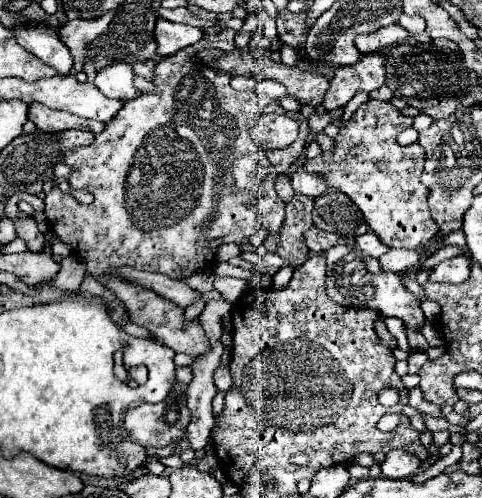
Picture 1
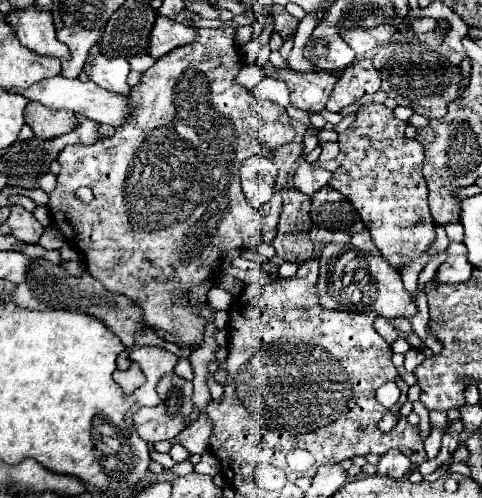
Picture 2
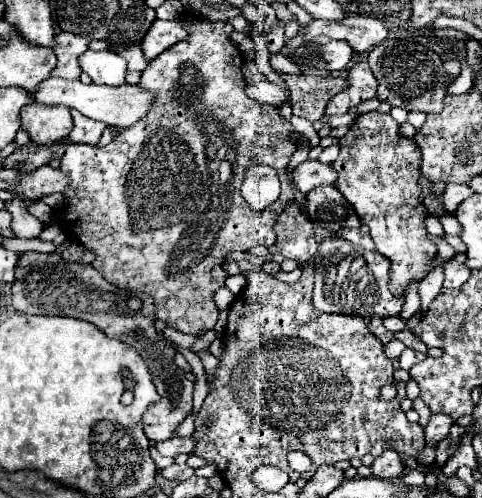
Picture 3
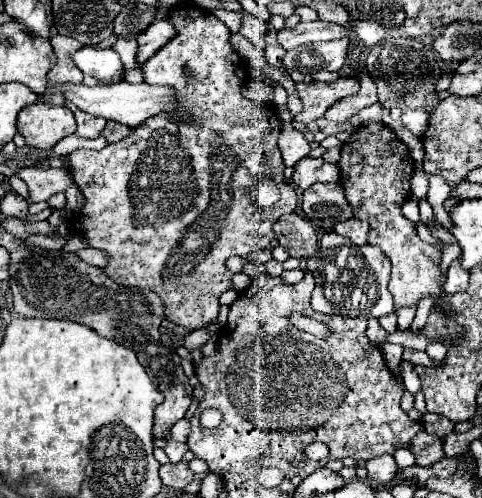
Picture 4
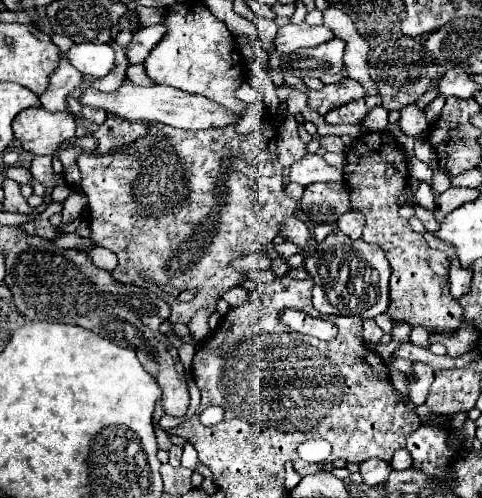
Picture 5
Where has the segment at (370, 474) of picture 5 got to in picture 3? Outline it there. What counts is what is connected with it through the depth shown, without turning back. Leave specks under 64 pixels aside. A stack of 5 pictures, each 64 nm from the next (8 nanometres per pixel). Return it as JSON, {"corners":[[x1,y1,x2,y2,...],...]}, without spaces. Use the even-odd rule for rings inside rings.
{"corners":[[386,450,382,456,378,456,372,464,372,476,380,480,394,480,400,478,404,472,404,460,400,458,398,452]]}

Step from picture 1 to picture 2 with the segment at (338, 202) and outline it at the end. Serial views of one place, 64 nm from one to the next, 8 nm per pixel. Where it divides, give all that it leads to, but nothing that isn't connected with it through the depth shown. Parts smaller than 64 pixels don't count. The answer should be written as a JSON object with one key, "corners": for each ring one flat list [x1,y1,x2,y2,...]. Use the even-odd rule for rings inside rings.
{"corners":[[324,186,320,192,316,192,312,220,316,222,314,226,322,226,326,230,340,230,348,234,364,230,364,222,360,220,360,214,352,208,348,198,344,198,330,186]]}

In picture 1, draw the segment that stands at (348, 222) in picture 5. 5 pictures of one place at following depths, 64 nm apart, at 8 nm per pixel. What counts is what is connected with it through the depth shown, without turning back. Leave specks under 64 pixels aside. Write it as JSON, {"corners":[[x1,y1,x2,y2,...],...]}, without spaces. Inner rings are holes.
{"corners":[[368,232,368,234,362,234,356,238,356,248,366,252,368,256,372,258,380,258,382,254,386,254,390,248,386,244,380,242,378,236,374,236,374,232]]}

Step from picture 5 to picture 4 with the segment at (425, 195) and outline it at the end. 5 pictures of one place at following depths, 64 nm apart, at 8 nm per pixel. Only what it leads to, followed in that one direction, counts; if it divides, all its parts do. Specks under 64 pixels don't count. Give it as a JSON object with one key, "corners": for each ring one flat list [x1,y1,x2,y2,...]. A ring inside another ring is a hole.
{"corners":[[420,200,420,222,428,228,434,226,434,212,432,212,432,206,426,202,426,200]]}

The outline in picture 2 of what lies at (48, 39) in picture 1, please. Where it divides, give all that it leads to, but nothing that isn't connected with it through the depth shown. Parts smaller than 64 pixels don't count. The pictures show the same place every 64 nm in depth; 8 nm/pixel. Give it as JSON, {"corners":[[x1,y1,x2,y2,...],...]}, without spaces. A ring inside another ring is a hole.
{"corners":[[30,6,24,10,16,10,8,14,8,24,14,28,22,46,30,48,40,56,50,56,60,62,70,60,68,46,56,38,56,30,52,24,52,14]]}

